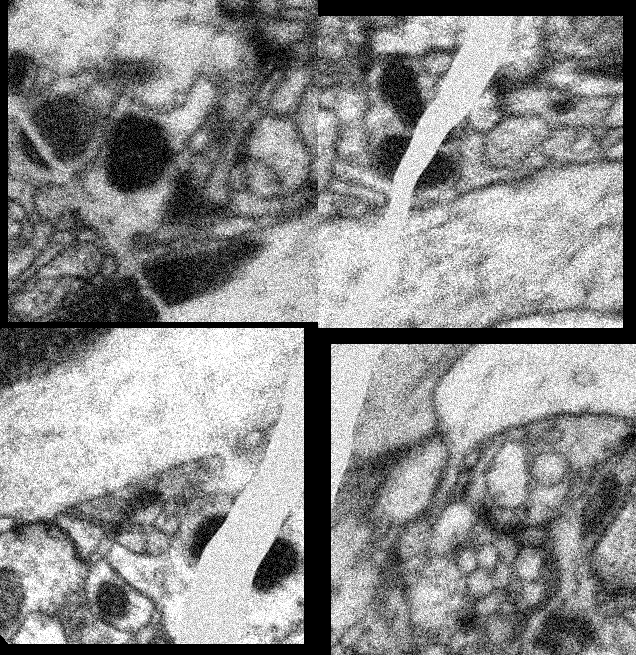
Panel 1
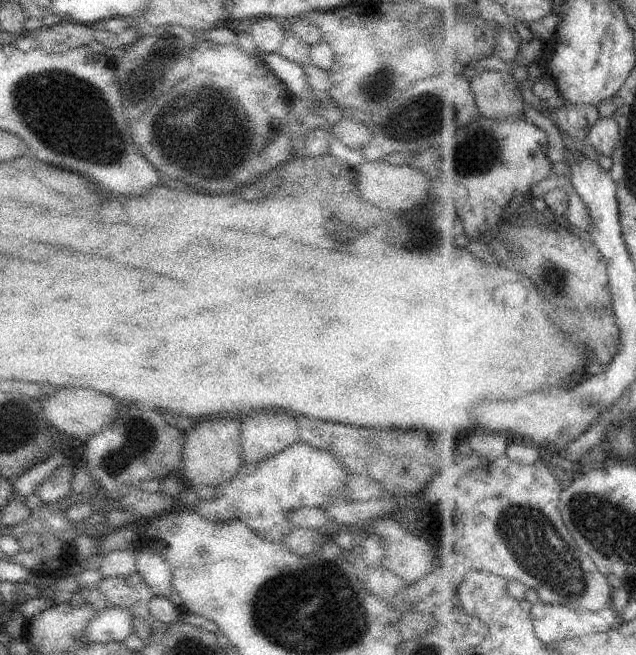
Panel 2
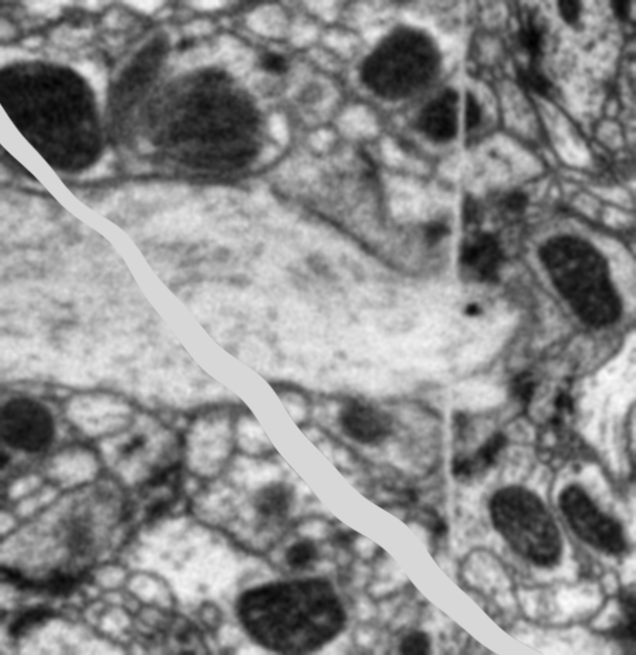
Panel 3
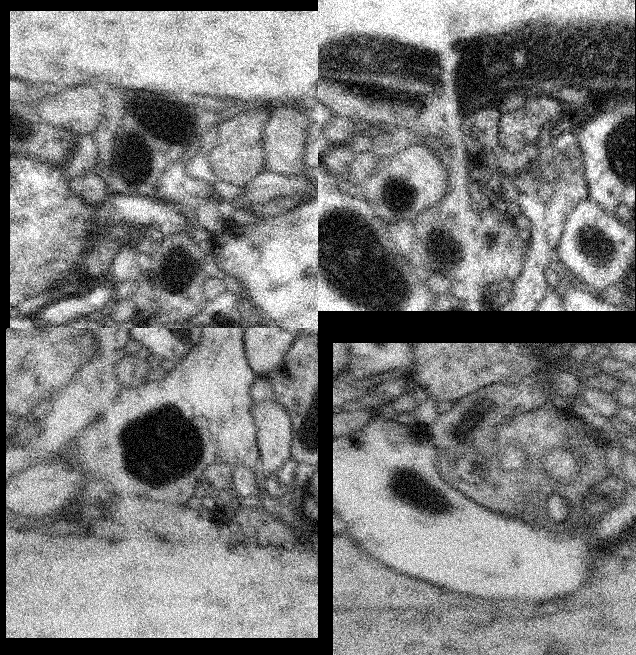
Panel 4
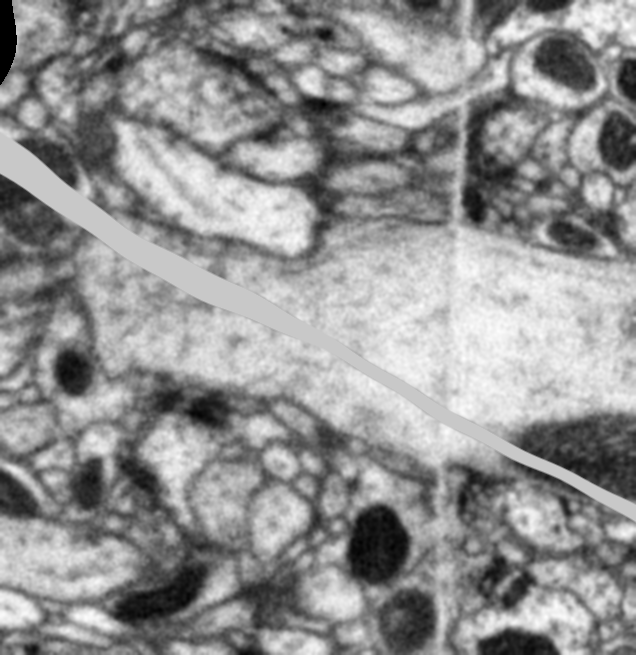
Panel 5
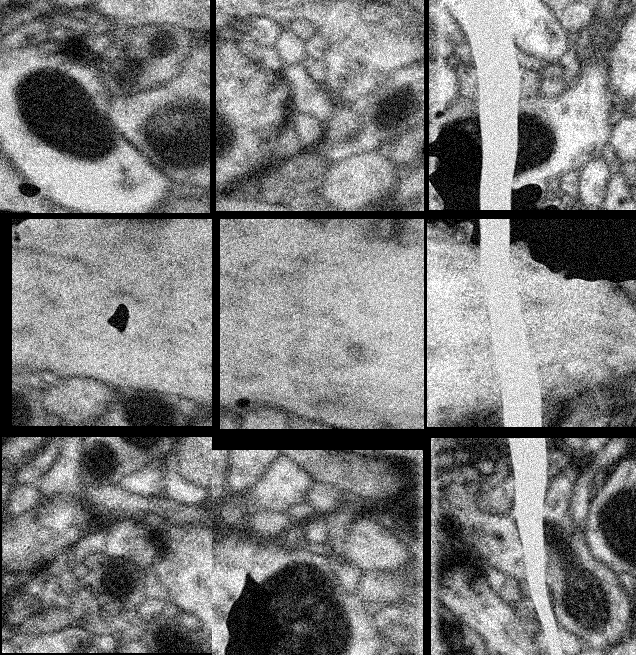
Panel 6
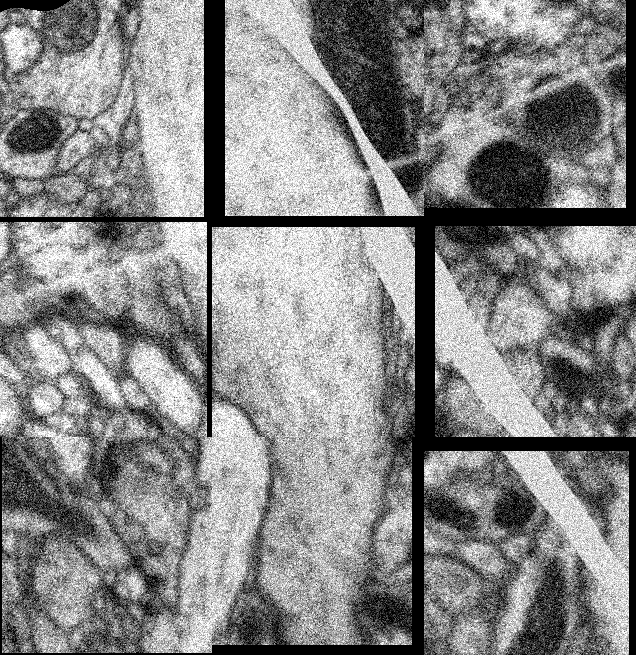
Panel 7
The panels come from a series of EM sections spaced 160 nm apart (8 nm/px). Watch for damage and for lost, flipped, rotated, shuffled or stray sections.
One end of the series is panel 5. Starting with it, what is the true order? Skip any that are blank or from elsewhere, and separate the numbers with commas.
5, 7, 1, 4, 6, 2, 3

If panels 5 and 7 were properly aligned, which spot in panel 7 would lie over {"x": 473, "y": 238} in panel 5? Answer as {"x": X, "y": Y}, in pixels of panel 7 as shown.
{"x": 176, "y": 229}

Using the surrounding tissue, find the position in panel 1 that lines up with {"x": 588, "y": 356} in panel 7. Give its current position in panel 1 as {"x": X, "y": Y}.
{"x": 287, "y": 41}

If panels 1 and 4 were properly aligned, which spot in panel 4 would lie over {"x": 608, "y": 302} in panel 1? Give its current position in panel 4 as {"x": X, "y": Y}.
{"x": 372, "y": 561}

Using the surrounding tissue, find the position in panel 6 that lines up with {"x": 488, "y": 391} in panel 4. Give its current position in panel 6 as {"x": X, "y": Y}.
{"x": 172, "y": 30}

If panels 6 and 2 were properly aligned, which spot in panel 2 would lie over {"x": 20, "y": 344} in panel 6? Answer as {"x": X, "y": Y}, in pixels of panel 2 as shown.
{"x": 17, "y": 355}

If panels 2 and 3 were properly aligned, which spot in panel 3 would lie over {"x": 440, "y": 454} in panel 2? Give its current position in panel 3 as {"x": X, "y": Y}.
{"x": 440, "y": 441}

